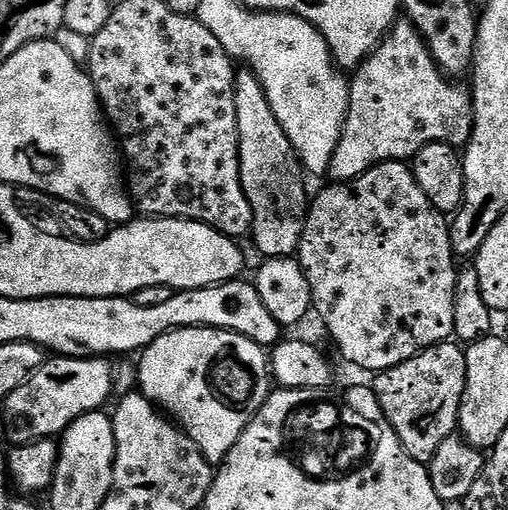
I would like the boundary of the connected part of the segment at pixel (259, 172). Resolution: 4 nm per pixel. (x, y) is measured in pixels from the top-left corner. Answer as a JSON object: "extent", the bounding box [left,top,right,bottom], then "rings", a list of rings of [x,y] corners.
{"extent":[234,67,309,258],"rings":[[[246,67],[240,68],[235,74],[234,110],[237,113],[241,187],[253,211],[250,236],[264,258],[295,257],[299,252],[303,224],[307,222],[309,208],[309,193],[307,197],[307,185],[303,182],[305,170],[299,163],[299,154],[295,152],[293,143],[289,143],[289,135],[285,135],[284,129],[277,122],[260,81],[255,73]]]}

